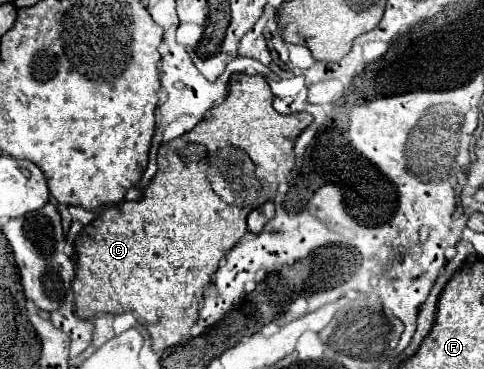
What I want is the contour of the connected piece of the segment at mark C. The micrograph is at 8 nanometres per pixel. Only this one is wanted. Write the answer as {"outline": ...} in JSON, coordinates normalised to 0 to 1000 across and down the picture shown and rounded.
{"outline":[[[483,198],[475,209],[475,230],[471,230],[471,257],[463,268],[459,285],[438,290],[426,317],[388,360],[372,366],[368,377],[331,393],[326,404],[326,463],[314,480],[310,501],[298,512],[293,534],[285,545],[252,545],[227,561],[215,561],[202,572],[198,599],[190,599],[186,610],[178,610],[157,653],[153,653],[153,680],[161,691],[161,734],[157,751],[149,762],[149,789],[157,805],[157,854],[165,864],[190,864],[207,848],[227,848],[227,854],[244,854],[244,848],[277,848],[277,859],[306,892],[310,913],[314,913],[314,940],[318,951],[335,957],[343,940],[368,935],[393,916],[393,892],[397,881],[409,870],[409,816],[417,810],[417,783],[426,767],[434,767],[434,745],[450,729],[455,702],[504,642],[508,631],[508,588],[517,572],[533,566],[537,556],[545,556],[550,545],[570,534],[570,512],[574,496],[587,491],[595,480],[595,469],[607,458],[607,388],[616,377],[616,366],[645,333],[645,312],[640,306],[603,306],[603,312],[579,312],[574,301],[566,301],[562,290],[562,247],[554,220],[541,203],[508,203],[508,198]]]}

